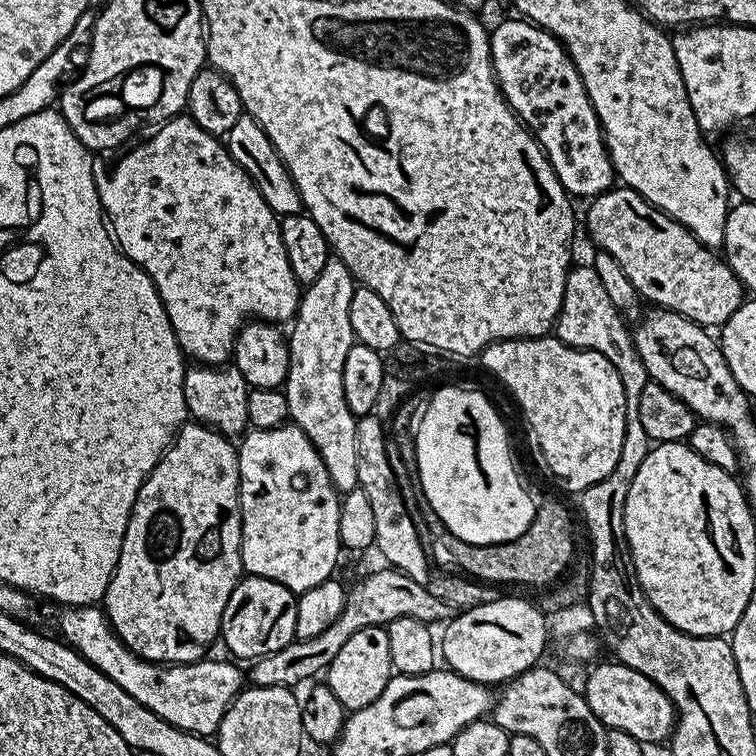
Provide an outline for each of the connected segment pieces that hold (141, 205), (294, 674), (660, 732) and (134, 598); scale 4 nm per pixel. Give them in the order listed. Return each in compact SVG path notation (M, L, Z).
M187 114L172 117L164 121L155 129L156 132L145 144L137 148L129 147L124 157L112 168L112 173L107 176L102 170L96 172L96 187L100 190L100 205L104 208L107 223L121 252L130 257L135 264L154 282L158 294L162 298L162 306L170 318L170 326L178 338L178 346L183 350L185 357L191 358L196 364L209 366L224 366L229 363L236 347L236 333L249 318L255 318L260 322L285 322L291 321L300 307L302 285L294 278L294 270L290 270L290 258L286 258L286 246L280 237L280 220L275 212L266 206L266 198L258 194L258 186L234 162L234 158L228 153L227 147L217 137L211 136L202 126L193 122Z
M380 566L377 572L372 572L365 580L358 581L353 588L349 587L347 593L348 597L342 606L342 614L338 614L337 620L328 629L322 630L322 634L305 640L295 639L282 650L269 656L261 656L255 661L251 665L251 683L255 686L282 686L295 689L296 684L302 683L303 680L308 680L319 672L321 675L330 666L330 662L334 662L338 650L342 650L343 644L353 634L358 634L358 630L387 626L390 622L394 622L394 618L403 616L418 618L424 624L432 626L435 625L435 620L447 621L454 612L452 605L430 594L427 584L414 582L414 578L396 571L391 566Z
M619 662L612 664L597 663L588 673L588 681L583 690L583 698L594 710L594 714L604 723L605 729L617 728L634 734L641 744L651 746L669 739L676 723L676 709L670 698L646 674L638 674L630 666Z
M188 422L181 427L177 432L175 438L172 439L172 443L168 445L167 450L164 452L163 458L161 458L150 475L144 480L144 484L138 490L136 495L136 501L132 507L132 513L128 519L128 525L126 526L126 534L122 538L122 550L120 551L120 557L118 558L118 566L116 567L116 573L112 576L110 586L106 590L102 601L102 607L105 612L108 613L108 621L112 623L112 629L122 638L122 642L130 650L134 650L134 654L138 654L144 660L153 660L156 664L192 664L196 660L205 659L206 652L204 648L208 648L212 643L217 643L220 634L220 623L222 622L222 614L226 610L226 602L230 602L230 594L236 588L236 585L240 583L242 579L242 565L240 562L240 471L238 470L238 448L235 443L229 437L223 436L221 432L215 432L212 428L206 427L205 424L199 422Z

